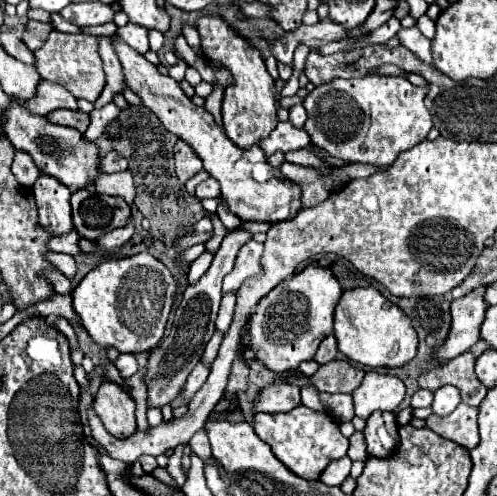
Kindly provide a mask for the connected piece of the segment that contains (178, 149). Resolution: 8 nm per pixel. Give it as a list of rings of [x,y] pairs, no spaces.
[[[177,140],[173,150],[175,150],[175,174],[179,182],[185,184],[189,178],[193,178],[197,172],[203,170],[203,164],[197,158],[197,154],[183,140]]]

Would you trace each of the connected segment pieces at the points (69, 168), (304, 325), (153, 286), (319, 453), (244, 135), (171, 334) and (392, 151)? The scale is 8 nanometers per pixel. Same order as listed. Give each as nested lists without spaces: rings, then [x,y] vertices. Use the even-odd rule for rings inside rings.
[[[11,102],[11,108],[3,114],[3,126],[17,150],[25,150],[31,154],[35,164],[41,168],[41,172],[57,178],[65,186],[73,188],[85,188],[89,184],[95,184],[101,176],[101,158],[99,158],[99,146],[95,142],[89,142],[83,138],[83,134],[69,126],[57,126],[51,124],[43,116],[27,114],[25,108]]]
[[[309,264],[299,274],[283,280],[277,290],[273,288],[263,296],[249,318],[249,330],[245,344],[255,352],[269,370],[283,372],[299,366],[301,360],[315,356],[317,346],[329,334],[333,334],[333,312],[343,290],[335,274],[327,266]]]
[[[141,252],[101,262],[77,284],[71,296],[83,328],[101,348],[115,346],[119,352],[141,352],[157,346],[163,336],[175,296],[175,280],[161,260]]]
[[[303,404],[285,414],[255,414],[253,430],[271,446],[279,462],[283,462],[293,474],[307,480],[317,480],[325,466],[347,456],[349,448],[349,440],[339,432],[339,424],[333,424],[333,418],[327,412],[315,412]]]
[[[205,14],[197,20],[197,32],[201,36],[201,54],[207,62],[215,62],[229,70],[233,82],[225,88],[223,96],[223,128],[227,136],[243,148],[257,144],[277,124],[277,86],[265,68],[261,52],[243,38],[233,26],[219,14]]]
[[[243,228],[229,232],[223,238],[223,244],[217,250],[217,254],[213,258],[213,264],[205,272],[205,276],[197,284],[189,286],[183,292],[183,298],[181,298],[181,302],[179,302],[179,306],[175,310],[173,324],[167,328],[165,338],[151,352],[151,358],[149,358],[149,370],[147,370],[147,378],[145,378],[145,382],[149,386],[149,392],[147,392],[149,406],[161,408],[161,406],[169,404],[171,400],[175,400],[177,394],[179,394],[179,388],[183,386],[183,380],[187,380],[189,372],[199,362],[199,358],[201,358],[209,338],[215,332],[215,318],[217,318],[217,310],[219,310],[219,302],[221,302],[221,282],[223,282],[223,276],[233,270],[235,256],[237,256],[239,248],[247,240],[251,240],[251,238],[253,238],[253,234],[243,230]]]
[[[369,74],[363,78],[353,80],[331,80],[327,84],[321,84],[313,88],[307,98],[303,100],[303,106],[307,110],[307,122],[305,132],[311,136],[311,142],[323,150],[327,150],[331,156],[341,158],[345,162],[363,162],[363,164],[375,164],[375,166],[389,166],[395,162],[395,158],[419,144],[427,138],[433,120],[429,110],[423,104],[423,98],[427,94],[425,86],[413,86],[403,76],[381,76],[381,74]]]

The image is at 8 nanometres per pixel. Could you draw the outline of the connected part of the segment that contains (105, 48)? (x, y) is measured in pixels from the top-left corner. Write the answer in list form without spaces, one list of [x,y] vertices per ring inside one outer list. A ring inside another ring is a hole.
[[[95,36],[97,44],[99,44],[99,56],[103,60],[103,70],[107,74],[107,86],[101,92],[101,96],[97,98],[97,102],[93,102],[95,108],[103,108],[107,102],[111,102],[115,92],[121,92],[125,80],[123,80],[123,72],[121,72],[121,64],[117,58],[117,52],[111,44],[111,40],[107,36]]]

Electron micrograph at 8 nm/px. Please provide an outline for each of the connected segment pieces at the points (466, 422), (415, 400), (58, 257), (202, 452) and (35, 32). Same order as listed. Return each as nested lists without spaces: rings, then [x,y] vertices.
[[[459,404],[449,416],[429,416],[425,418],[425,426],[433,432],[465,446],[467,450],[475,448],[479,444],[479,432],[475,424],[475,412],[477,408],[467,408],[467,404]]]
[[[417,390],[411,398],[411,408],[427,408],[427,406],[431,406],[431,400],[433,400],[433,392]]]
[[[51,252],[51,254],[47,256],[47,260],[49,260],[49,262],[53,262],[53,264],[57,266],[57,270],[59,270],[59,272],[63,272],[69,280],[73,280],[73,278],[75,278],[75,274],[77,274],[77,262],[75,262],[75,258],[73,258],[73,256]]]
[[[201,428],[201,430],[189,440],[189,446],[191,446],[191,450],[193,450],[201,460],[207,460],[207,458],[211,456],[211,446],[209,446],[205,428]]]
[[[29,20],[27,24],[27,30],[23,34],[23,42],[31,48],[31,50],[37,50],[43,46],[43,42],[47,40],[51,32],[51,24],[43,24],[43,22],[35,22],[35,20]]]

